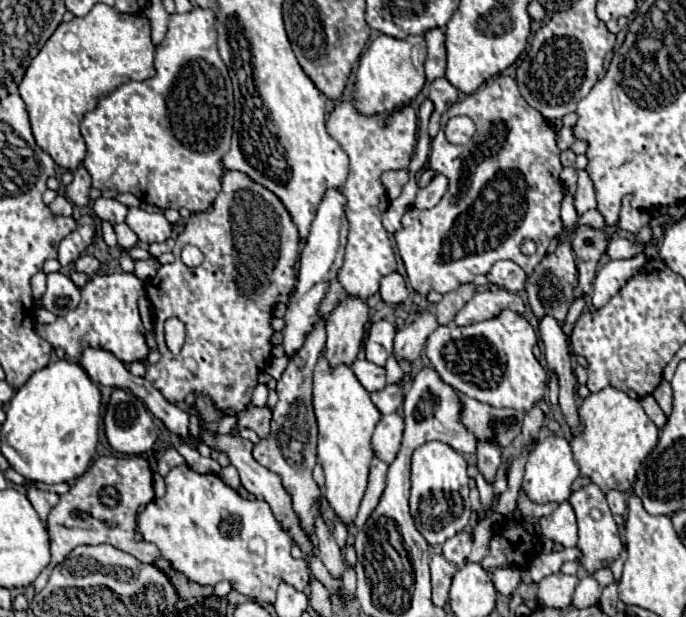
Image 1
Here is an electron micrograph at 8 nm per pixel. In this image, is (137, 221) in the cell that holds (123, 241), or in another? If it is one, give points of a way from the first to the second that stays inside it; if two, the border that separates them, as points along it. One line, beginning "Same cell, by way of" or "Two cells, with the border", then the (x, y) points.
Two cells, with the border (125, 222), (128, 224), (128, 227), (130, 227), (130, 229), (132, 229), (132, 231), (134, 231), (136, 235), (138, 235), (140, 244)

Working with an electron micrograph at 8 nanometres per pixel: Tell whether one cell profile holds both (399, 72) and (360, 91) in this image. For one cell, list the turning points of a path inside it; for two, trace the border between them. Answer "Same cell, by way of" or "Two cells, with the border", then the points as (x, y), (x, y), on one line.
Same cell, by way of (397, 77)

